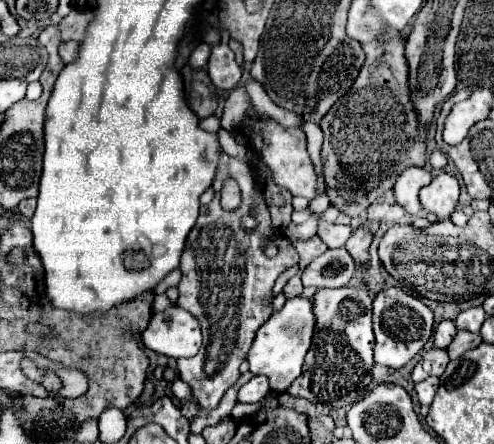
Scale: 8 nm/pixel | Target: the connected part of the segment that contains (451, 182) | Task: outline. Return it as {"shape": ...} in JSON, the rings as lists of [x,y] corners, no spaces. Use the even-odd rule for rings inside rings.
{"shape":[[[440,173],[432,179],[430,185],[420,189],[420,203],[426,211],[434,213],[438,219],[448,219],[458,201],[460,187],[456,177]]]}

